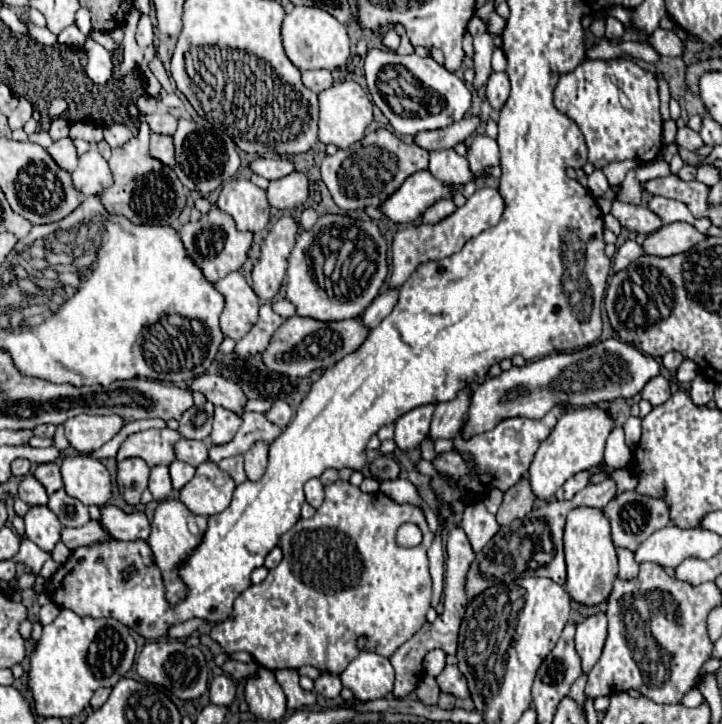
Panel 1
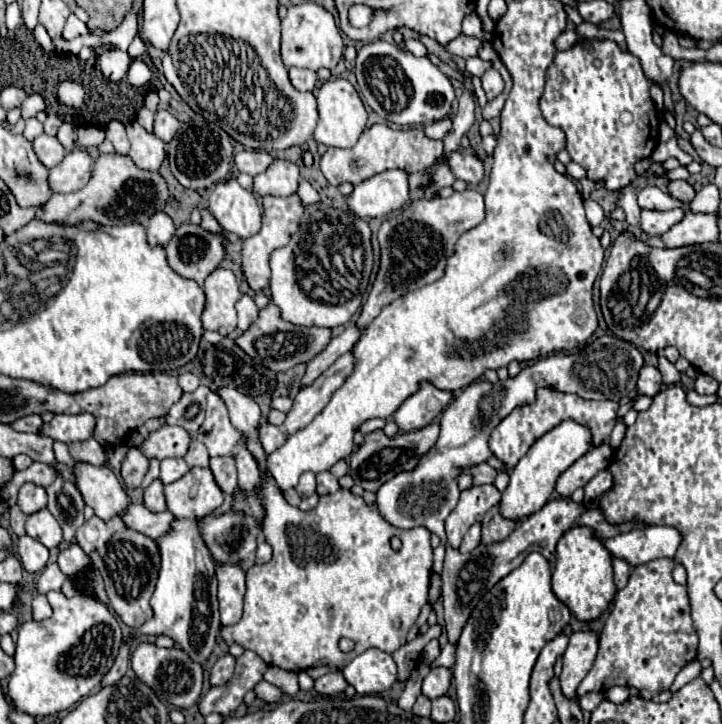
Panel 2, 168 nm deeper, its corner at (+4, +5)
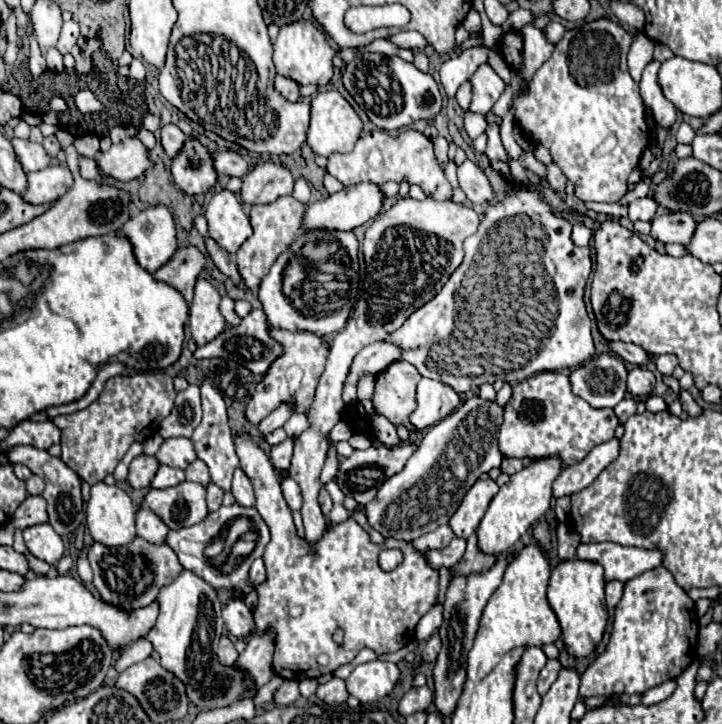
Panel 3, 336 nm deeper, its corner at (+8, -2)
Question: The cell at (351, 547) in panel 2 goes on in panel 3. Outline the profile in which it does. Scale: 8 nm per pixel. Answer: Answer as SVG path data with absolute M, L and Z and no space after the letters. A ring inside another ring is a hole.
M247 432L235 434L235 450L241 460L241 470L247 472L255 488L255 508L271 532L263 554L267 578L255 586L259 600L251 610L253 630L249 636L273 634L273 672L289 680L319 678L353 662L363 648L387 654L409 644L415 638L419 618L435 604L439 594L439 574L427 564L425 554L413 544L393 538L387 538L383 544L373 544L369 534L353 518L327 526L321 540L309 544L297 536L293 516L283 500L281 484L269 456ZM383 548L399 548L405 556L393 572L383 572L377 564ZM337 628L345 634L341 648L333 642ZM319 656L327 656L327 662L319 664Z

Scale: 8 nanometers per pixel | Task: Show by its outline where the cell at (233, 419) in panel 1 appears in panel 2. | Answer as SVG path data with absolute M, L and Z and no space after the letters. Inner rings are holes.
M209 391L207 413L203 425L199 427L197 441L209 449L211 457L233 457L233 449L239 443L239 437L241 435L229 421L225 401L215 391Z

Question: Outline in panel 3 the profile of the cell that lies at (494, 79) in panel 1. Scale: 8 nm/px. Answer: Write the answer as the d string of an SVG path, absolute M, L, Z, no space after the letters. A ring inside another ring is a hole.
M489 64L477 68L477 72L471 76L471 84L473 84L473 100L469 110L481 114L487 114L505 90L505 82L495 74L495 70Z

